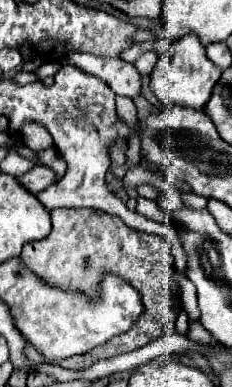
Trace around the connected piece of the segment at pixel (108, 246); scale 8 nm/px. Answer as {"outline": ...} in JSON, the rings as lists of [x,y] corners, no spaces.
{"outline":[[[55,208],[51,210],[51,220],[53,230],[45,240],[29,242],[27,246],[23,246],[21,252],[23,266],[27,266],[35,276],[39,276],[49,286],[79,292],[85,294],[87,298],[99,296],[103,274],[115,274],[129,282],[141,294],[141,302],[145,306],[145,310],[141,312],[139,320],[131,326],[131,330],[111,338],[111,342],[105,342],[103,346],[97,346],[87,354],[65,358],[63,362],[59,362],[59,366],[69,370],[85,370],[99,360],[137,350],[149,344],[151,340],[175,332],[175,328],[169,328],[167,318],[177,314],[181,308],[179,300],[181,286],[173,278],[175,262],[171,256],[169,242],[165,238],[161,238],[159,234],[133,230],[125,226],[125,222],[119,216],[91,208]]]}

